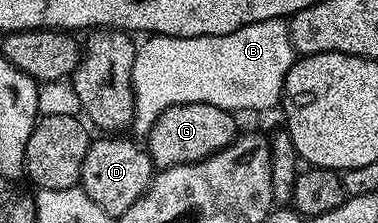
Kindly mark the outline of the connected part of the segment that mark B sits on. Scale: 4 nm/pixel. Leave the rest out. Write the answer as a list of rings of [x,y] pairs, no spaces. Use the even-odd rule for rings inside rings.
[[[270,19],[269,21],[257,21],[253,25],[245,25],[233,33],[224,35],[202,35],[201,37],[173,37],[172,35],[151,35],[144,43],[138,44],[131,70],[131,88],[135,94],[135,121],[133,131],[139,134],[139,137],[146,136],[147,132],[155,126],[155,123],[170,109],[173,105],[185,105],[186,103],[204,103],[205,105],[217,105],[217,109],[225,109],[232,113],[239,111],[267,111],[270,107],[278,108],[281,103],[283,93],[283,82],[289,73],[289,69],[295,63],[297,52],[295,46],[291,44],[291,29],[284,20]]]

